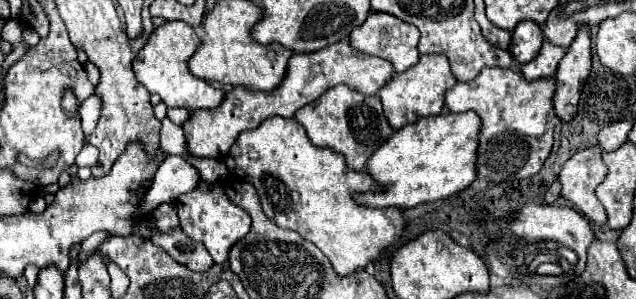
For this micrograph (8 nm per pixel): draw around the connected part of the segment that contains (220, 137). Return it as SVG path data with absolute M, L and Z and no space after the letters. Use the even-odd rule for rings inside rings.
M345 40L311 54L293 54L289 60L285 78L275 90L261 92L261 90L251 90L245 86L235 86L231 92L225 94L219 108L191 112L189 120L183 124L187 154L193 158L223 158L243 130L257 128L269 116L293 118L293 114L299 108L317 100L325 90L337 84L345 84L363 94L375 94L383 84L391 80L391 76L393 76L391 62L357 52Z

